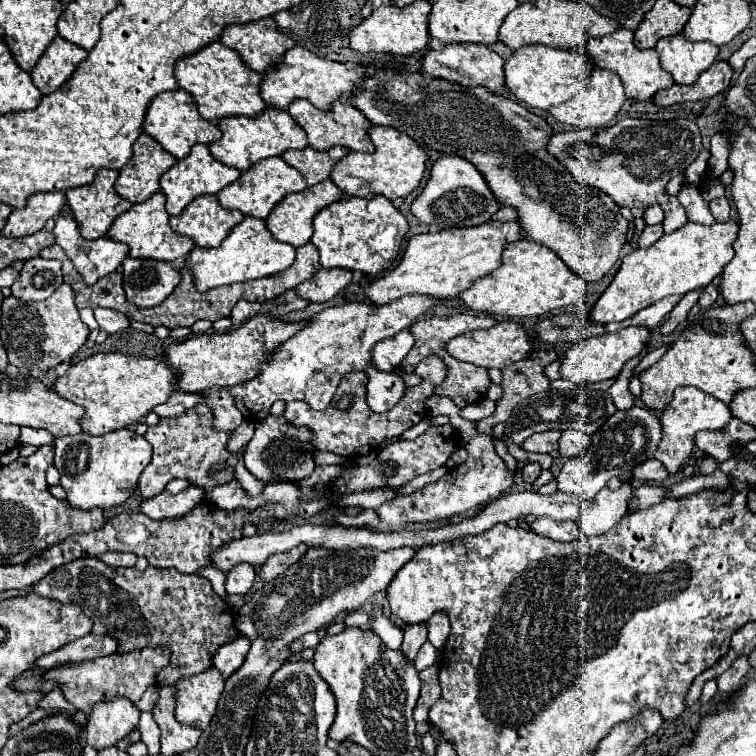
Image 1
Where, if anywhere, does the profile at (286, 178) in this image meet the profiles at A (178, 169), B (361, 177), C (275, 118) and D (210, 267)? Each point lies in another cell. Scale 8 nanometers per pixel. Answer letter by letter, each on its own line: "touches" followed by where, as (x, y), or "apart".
A: touches (230, 183)
B: apart
C: touches (260, 160)
D: touches (254, 217)

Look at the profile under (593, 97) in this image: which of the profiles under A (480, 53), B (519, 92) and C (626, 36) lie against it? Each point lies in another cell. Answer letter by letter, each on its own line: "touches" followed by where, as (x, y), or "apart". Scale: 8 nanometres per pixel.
A: apart
B: touches (575, 93)
C: touches (616, 75)

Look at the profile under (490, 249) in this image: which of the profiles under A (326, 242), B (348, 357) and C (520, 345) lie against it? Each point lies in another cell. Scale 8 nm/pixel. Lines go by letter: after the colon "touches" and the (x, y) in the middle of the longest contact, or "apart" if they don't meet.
A: touches (381, 273)
B: touches (404, 296)
C: apart

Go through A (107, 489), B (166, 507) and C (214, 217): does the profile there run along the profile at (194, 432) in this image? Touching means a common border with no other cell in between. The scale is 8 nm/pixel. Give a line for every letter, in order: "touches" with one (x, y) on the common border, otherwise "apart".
A: touches (147, 463)
B: touches (153, 495)
C: apart

